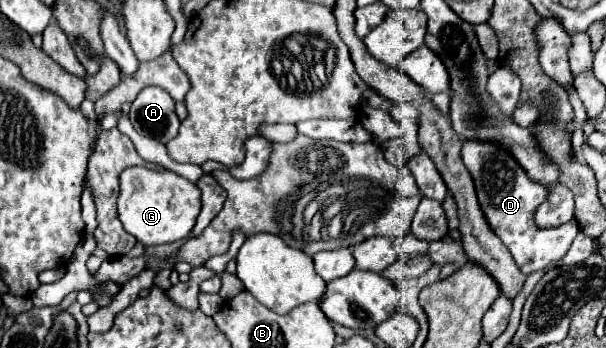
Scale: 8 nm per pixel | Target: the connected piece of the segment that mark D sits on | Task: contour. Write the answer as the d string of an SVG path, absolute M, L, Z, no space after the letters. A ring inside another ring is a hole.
M464 142L462 160L474 178L478 204L484 212L486 222L490 224L492 232L502 240L502 244L510 250L514 262L524 274L542 270L568 252L574 236L578 234L578 226L562 224L558 228L538 228L538 224L534 222L534 212L544 202L548 190L532 182L524 174L524 170L520 170L520 166L512 162L512 156L506 150L500 150L498 146L492 146L488 142Z

